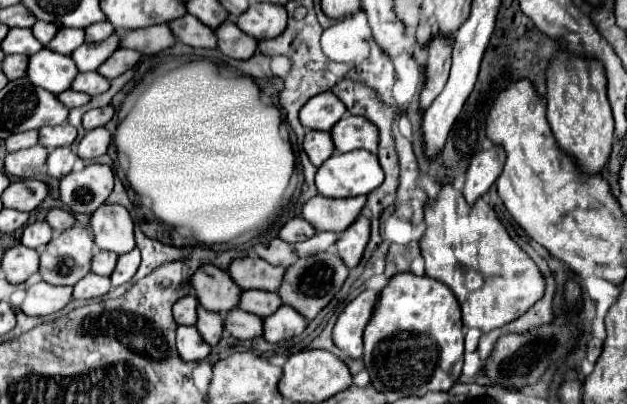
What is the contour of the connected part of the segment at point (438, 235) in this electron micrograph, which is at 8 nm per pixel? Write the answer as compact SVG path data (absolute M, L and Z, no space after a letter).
M444 185L440 195L436 197L434 207L426 205L424 211L426 233L420 239L422 257L426 261L426 275L446 283L452 293L456 295L460 309L462 309L462 323L464 327L476 327L484 333L504 327L506 323L524 315L544 293L544 279L534 265L534 261L510 239L504 225L498 221L492 207L478 199L474 205L468 205L454 185Z

